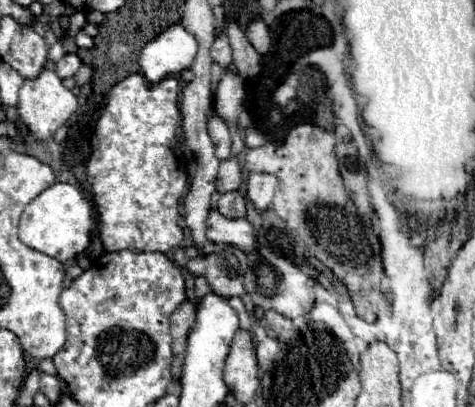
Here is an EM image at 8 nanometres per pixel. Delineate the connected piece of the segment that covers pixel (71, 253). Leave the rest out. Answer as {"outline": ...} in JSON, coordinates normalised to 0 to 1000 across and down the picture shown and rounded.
{"outline":[[[116,450],[53,509],[40,553],[40,587],[57,607],[137,646],[183,612],[198,560],[194,518],[192,499],[171,479],[162,457]]]}

